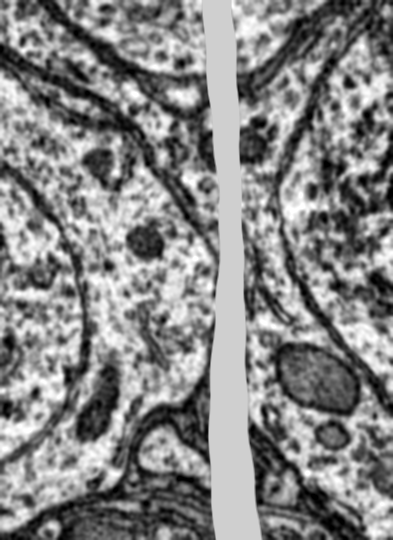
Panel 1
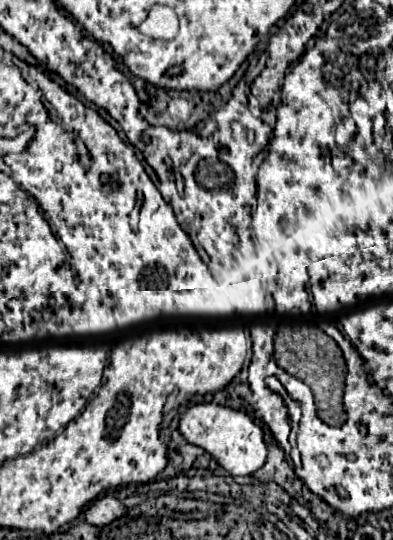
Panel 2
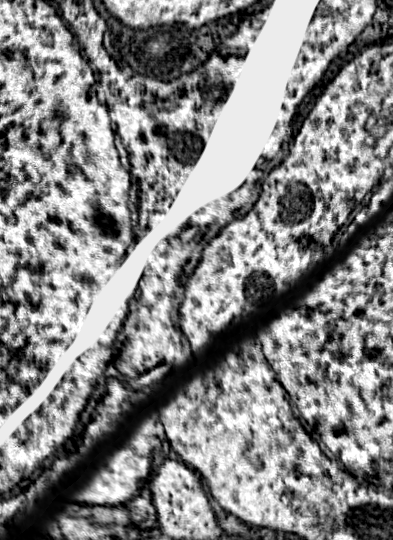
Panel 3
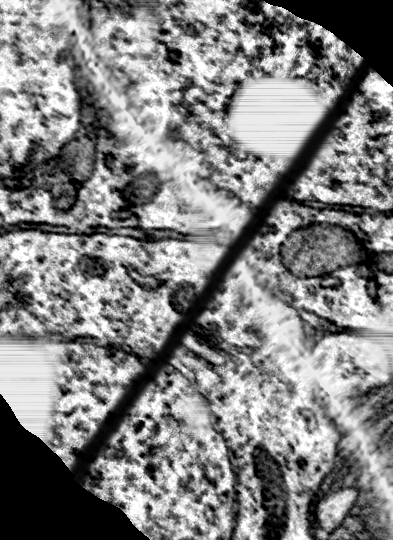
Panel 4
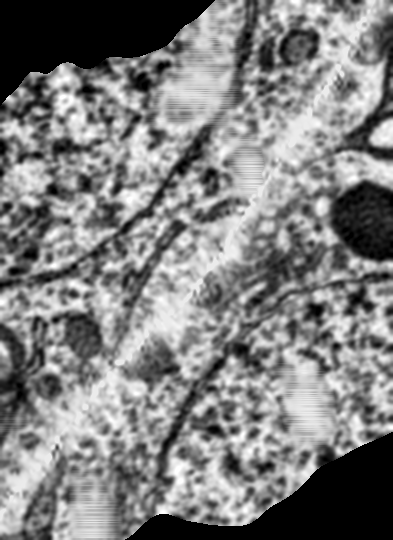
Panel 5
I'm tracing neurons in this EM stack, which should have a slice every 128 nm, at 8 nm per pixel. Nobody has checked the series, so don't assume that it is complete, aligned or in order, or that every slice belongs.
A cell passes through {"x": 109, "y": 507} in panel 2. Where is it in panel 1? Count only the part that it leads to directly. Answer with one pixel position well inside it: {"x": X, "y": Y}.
{"x": 52, "y": 531}

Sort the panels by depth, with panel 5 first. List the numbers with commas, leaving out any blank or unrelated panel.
5, 3, 4, 2, 1

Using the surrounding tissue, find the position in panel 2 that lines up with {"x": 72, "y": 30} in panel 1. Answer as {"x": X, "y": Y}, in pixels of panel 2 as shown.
{"x": 84, "y": 47}

